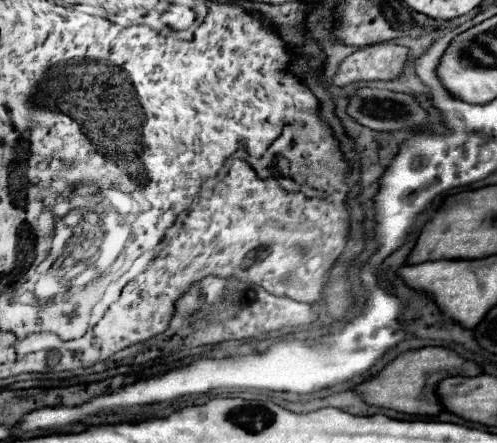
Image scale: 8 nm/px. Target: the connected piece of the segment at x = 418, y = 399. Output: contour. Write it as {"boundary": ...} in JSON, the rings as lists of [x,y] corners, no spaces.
{"boundary":[[[417,348],[399,354],[393,358],[379,374],[367,378],[365,382],[353,386],[353,392],[361,396],[363,402],[369,406],[389,408],[403,414],[415,414],[415,416],[435,416],[443,410],[435,396],[435,384],[447,376],[477,376],[481,374],[481,368],[475,362],[459,358],[455,352],[447,348]]]}

